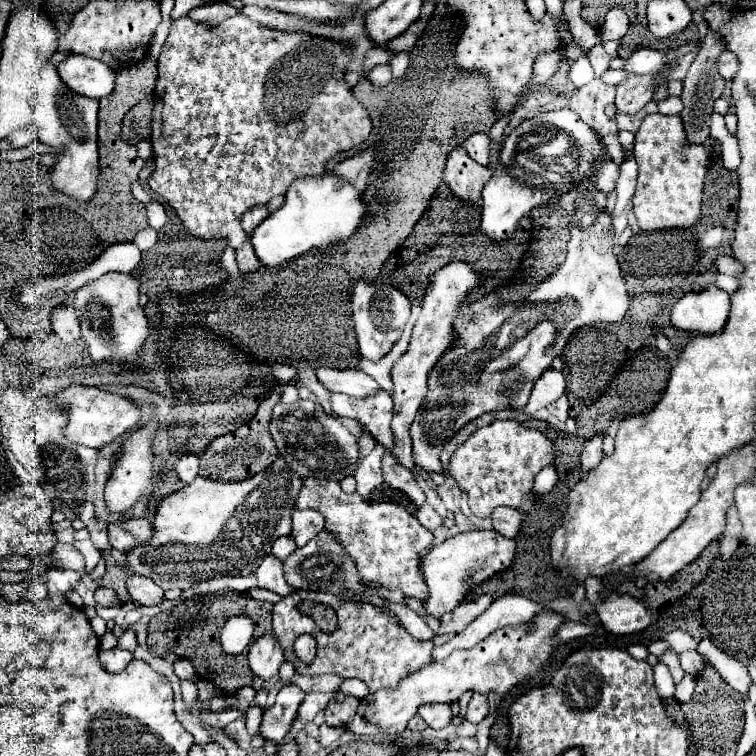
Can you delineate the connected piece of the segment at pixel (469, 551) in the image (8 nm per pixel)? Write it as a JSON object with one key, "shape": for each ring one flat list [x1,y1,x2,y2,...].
{"shape":[[475,530,475,532,457,534,445,540,443,544,431,548,425,554,425,558,421,558,421,574,429,588,429,596,423,602,425,612,441,620,441,616,445,612,455,610,473,592,477,584,509,568,513,556,515,556,515,540,509,540,495,530]]}

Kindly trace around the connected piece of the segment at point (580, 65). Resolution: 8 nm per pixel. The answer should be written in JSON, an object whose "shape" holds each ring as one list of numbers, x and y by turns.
{"shape":[[581,56,579,60,575,60,571,64,571,68,569,68,569,80,571,80,571,84,583,86,583,84,591,82,593,78,595,78,595,74,593,74,593,68,591,68,587,56]]}

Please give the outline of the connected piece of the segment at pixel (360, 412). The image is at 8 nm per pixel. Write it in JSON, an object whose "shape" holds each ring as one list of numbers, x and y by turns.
{"shape":[[381,390,371,398,350,398,347,394,331,394,331,410,335,416,347,416,361,422,361,426,375,436,379,444,393,450,393,402,391,396]]}

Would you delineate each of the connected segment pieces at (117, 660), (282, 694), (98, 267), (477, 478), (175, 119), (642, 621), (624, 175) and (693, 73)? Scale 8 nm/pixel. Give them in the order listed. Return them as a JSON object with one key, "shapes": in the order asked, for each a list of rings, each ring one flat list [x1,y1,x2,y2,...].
{"shapes":[[[111,648,111,650,105,650,99,654,101,658,101,664,107,672,121,672,131,660,131,652,129,650,121,650,121,648]],[[283,686,277,694,275,704,263,712,259,734,265,740,273,740,273,742,281,744,281,740,285,738,285,734,289,732,289,728,297,716,297,708,303,702,303,696,305,696,305,692,301,688]],[[117,242,105,248,101,256,97,256,93,262,85,264,81,268,81,274,87,274,87,280,99,278,111,270,129,274,135,270,139,262,141,262,141,252,133,242]],[[495,420,489,426,479,428,475,434,471,434,471,438,467,442,463,442,459,446,459,450,455,452,455,456,451,458,449,470,455,476,455,480,459,482,459,488,467,494,469,498,469,508,475,516,479,518,489,518,493,514,493,510,497,506,511,506,517,508,521,498,527,496,533,488,533,478,535,474,547,466,553,464,554,453,553,443,538,430,523,428,519,422,515,420]],[[237,14,233,18,223,20,215,28,205,28,197,22,193,22,189,16,177,18,171,26,169,38,161,50,159,56,159,80,155,88,155,108,153,108,153,132,151,132,151,142,153,142,153,154,155,154,155,170,147,178,149,188,163,198,165,204,169,204,177,216,181,218,185,230,197,238,203,240,219,240,225,238,233,248,239,248,243,240,249,236,241,230,241,216,257,204,267,204,275,196,283,196,291,184,291,180,297,180,301,176,323,176,325,162,331,160,337,152,351,150,355,146,361,146,369,132,371,132,371,118,367,110,353,98,347,82,343,80,343,72,349,64,351,54,347,48,343,48,339,42,331,42,325,38,315,38,303,32,279,32,279,30,267,30,243,14]],[[587,578,587,600,595,606,601,624,613,634,633,634,645,630,651,624,649,610,637,598,629,594,609,594,605,602,599,602,599,580]],[[627,158,621,164,621,176,617,182,617,204,615,204,615,216,621,214,627,206,627,202,631,200,633,192,635,192,635,184,637,184,637,162,633,158]],[[709,30,707,36,703,38,703,42,701,42,701,50,697,52,697,56,695,56,695,60,693,60,689,72,687,72,687,78,683,80,683,92,679,96,683,100,681,118,683,118,687,140,691,144,703,144,709,138,709,124,711,124,711,114,713,114,713,102,717,98,721,98,723,88,725,88,725,80,717,72,717,56,721,52,725,52,723,38,717,32]]]}

